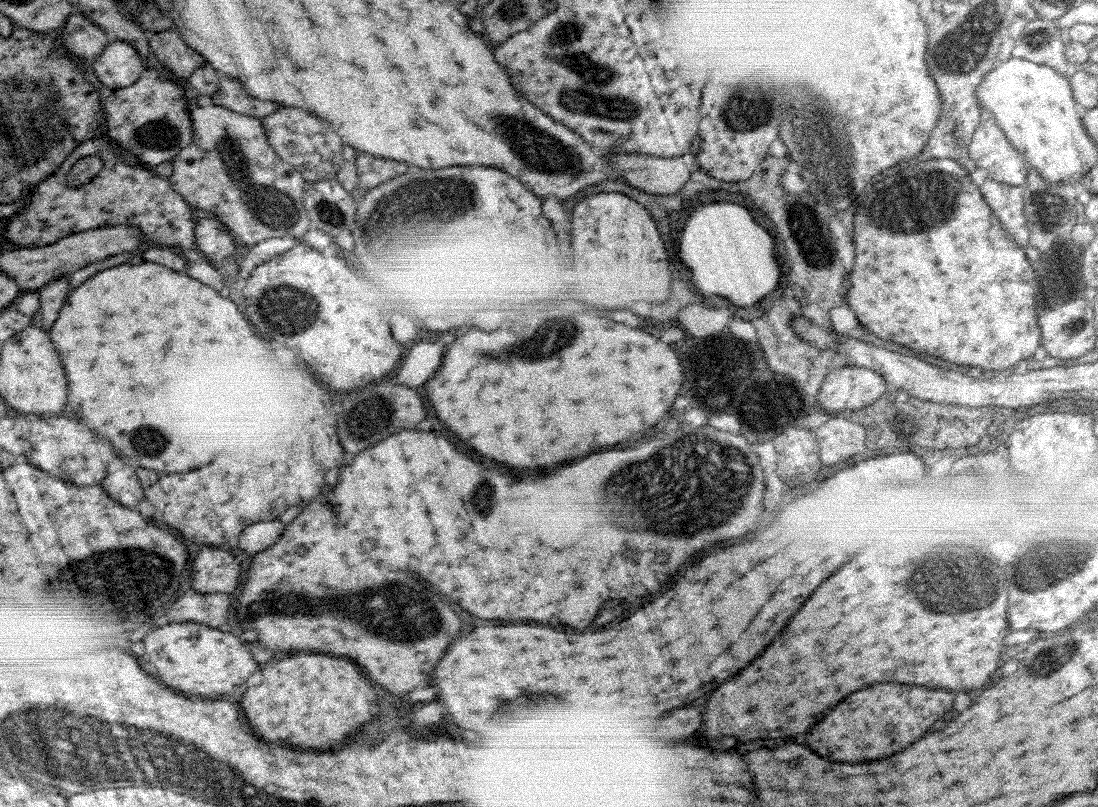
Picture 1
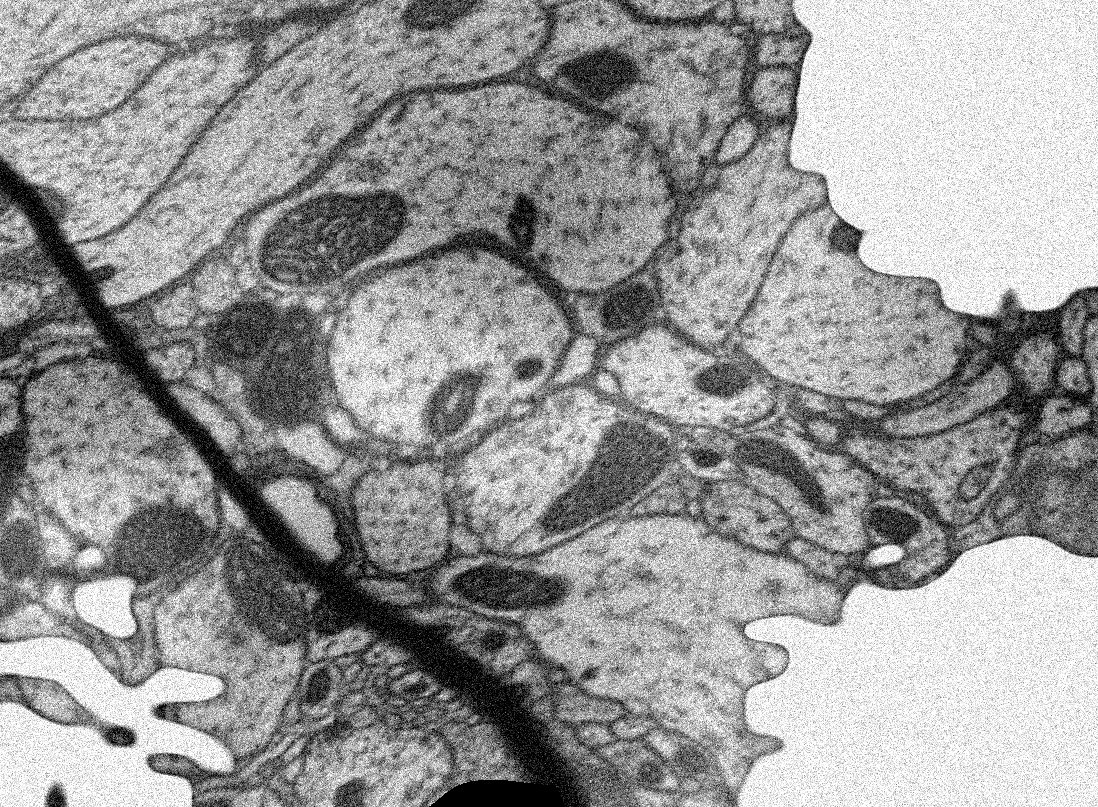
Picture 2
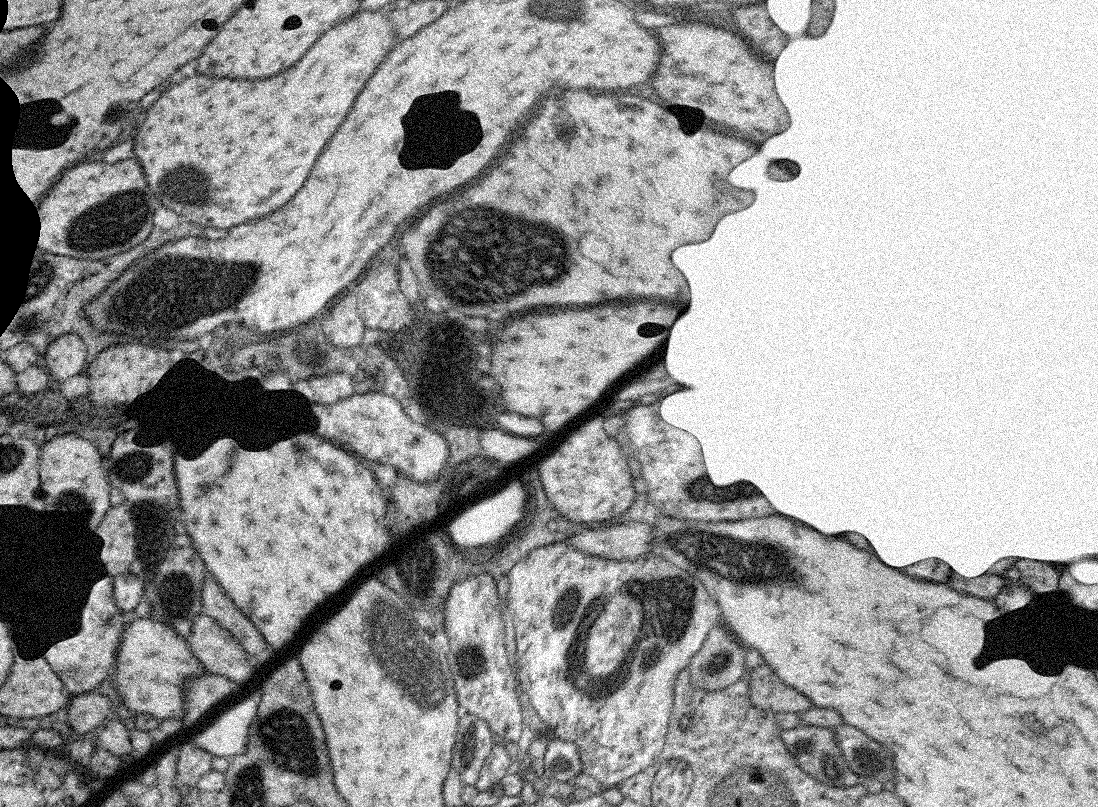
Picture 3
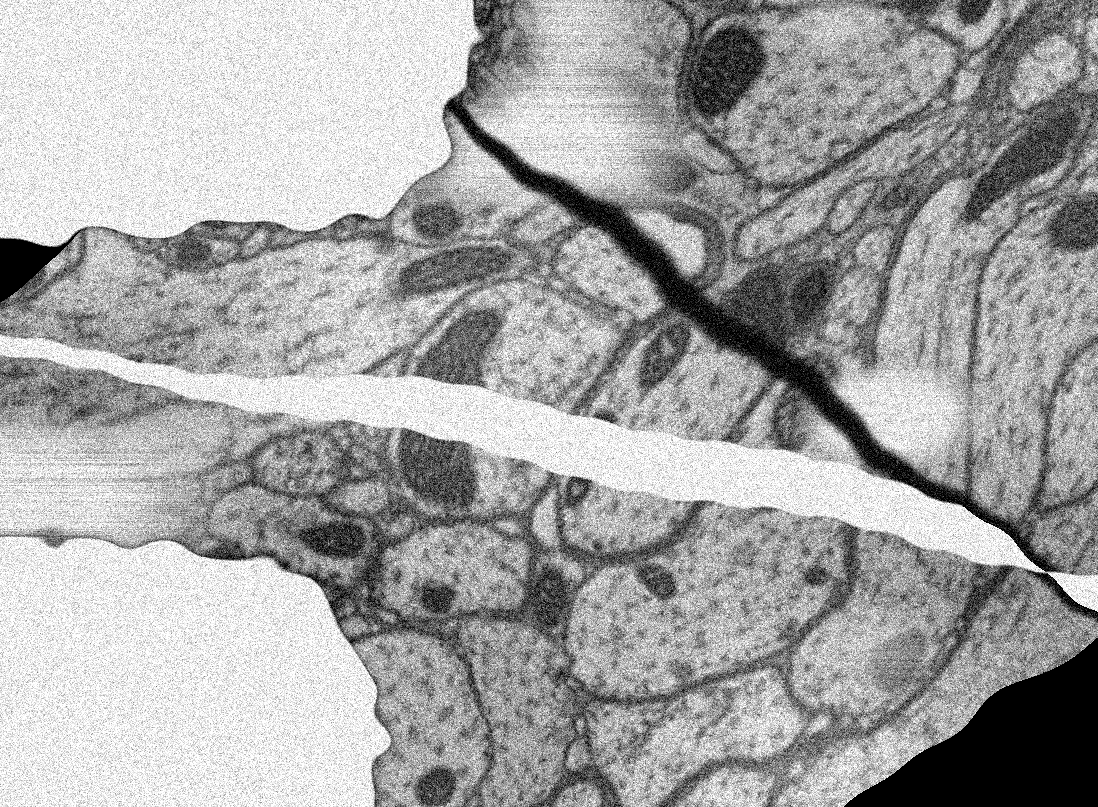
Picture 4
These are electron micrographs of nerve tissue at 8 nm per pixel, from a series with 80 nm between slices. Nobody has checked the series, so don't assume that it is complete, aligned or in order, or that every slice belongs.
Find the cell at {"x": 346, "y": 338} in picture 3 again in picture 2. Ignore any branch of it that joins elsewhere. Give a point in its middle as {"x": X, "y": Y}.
{"x": 177, "y": 309}

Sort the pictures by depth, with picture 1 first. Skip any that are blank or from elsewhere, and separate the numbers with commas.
1, 2, 4, 3

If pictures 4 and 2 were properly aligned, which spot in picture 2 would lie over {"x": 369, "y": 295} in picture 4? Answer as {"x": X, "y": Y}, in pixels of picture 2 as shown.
{"x": 612, "y": 595}

